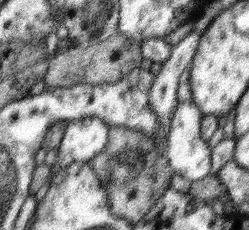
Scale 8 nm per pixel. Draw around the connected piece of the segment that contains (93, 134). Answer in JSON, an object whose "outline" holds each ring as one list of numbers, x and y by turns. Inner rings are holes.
{"outline":[[85,117,82,119,77,119,76,121,70,120,68,122,68,126,66,126,66,130,64,131,64,136,62,137,62,142,60,146,57,148,58,155,57,155,57,162,54,163,51,167,55,164,59,165,60,168,57,169,61,170,62,168,67,168,68,165,74,162,81,162,86,163,90,161,95,155,98,155,104,147,106,146,106,141,108,140,108,129,109,126,104,123,99,117]]}

